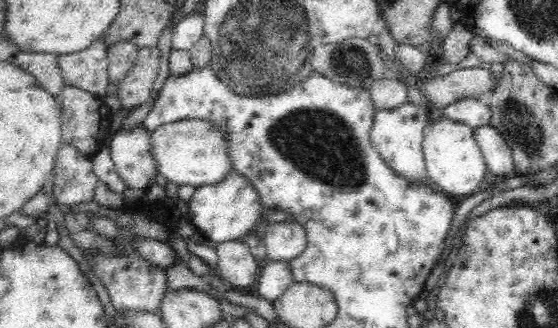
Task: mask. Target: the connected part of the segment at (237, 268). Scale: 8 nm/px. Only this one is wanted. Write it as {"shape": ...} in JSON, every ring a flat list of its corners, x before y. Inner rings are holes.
{"shape":[[241,240,224,241,216,247,219,261,217,274,226,283,247,288,256,282,257,258,250,252,249,246]]}

